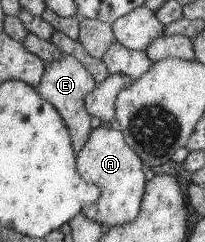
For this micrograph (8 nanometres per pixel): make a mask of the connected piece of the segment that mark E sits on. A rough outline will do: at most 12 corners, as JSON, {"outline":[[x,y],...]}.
{"outline":[[74,56],[35,86],[67,126],[78,155],[91,134],[84,99],[97,82]]}

